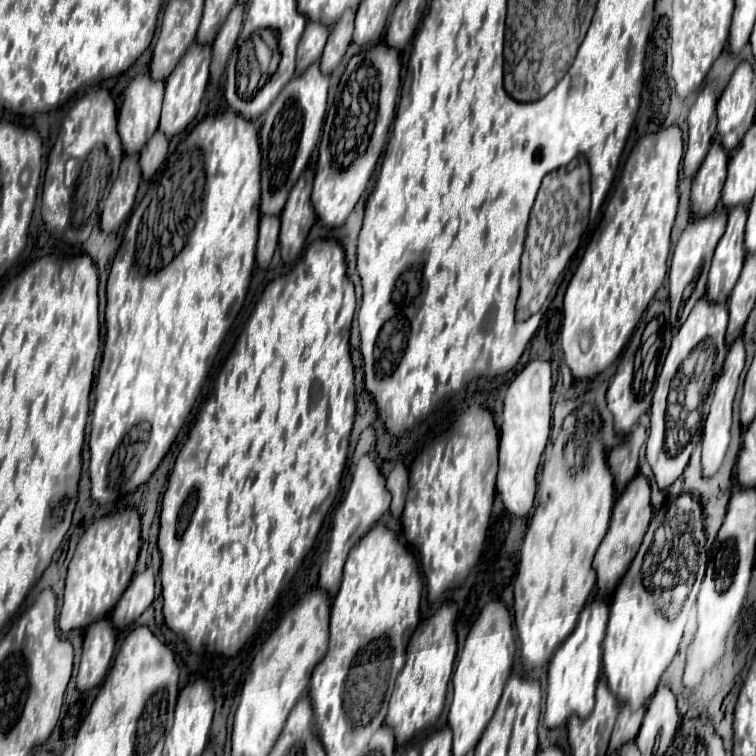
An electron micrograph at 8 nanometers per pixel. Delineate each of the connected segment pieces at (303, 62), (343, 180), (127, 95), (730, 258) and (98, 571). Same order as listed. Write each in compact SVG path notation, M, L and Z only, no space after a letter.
M308 21L306 31L304 31L300 45L298 45L296 73L306 71L312 63L316 63L322 57L322 49L328 41L328 35L330 35L330 29L326 25L316 23L316 21Z
M380 43L372 51L354 55L348 63L338 85L338 97L324 121L316 169L318 177L314 179L312 191L312 205L324 227L340 227L362 197L386 147L390 125L396 115L398 89L400 59L396 49Z
M142 71L138 77L134 77L126 91L124 91L124 103L118 113L118 133L122 137L122 145L126 155L138 155L146 141L156 133L158 121L160 121L160 109L162 109L162 97L164 97L164 83L152 81L148 71Z
M734 207L728 211L728 227L722 235L708 275L708 301L728 301L730 289L734 289L742 265L744 265L744 227L748 219L746 207Z
M134 509L118 511L106 519L98 519L82 535L76 553L68 567L64 603L60 611L60 629L70 633L74 629L84 631L96 619L102 619L112 613L114 605L126 591L134 575L134 567L140 553L140 515Z

